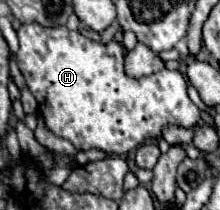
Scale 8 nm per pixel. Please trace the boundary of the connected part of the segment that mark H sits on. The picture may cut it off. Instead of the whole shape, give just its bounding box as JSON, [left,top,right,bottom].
[18,23,200,153]

